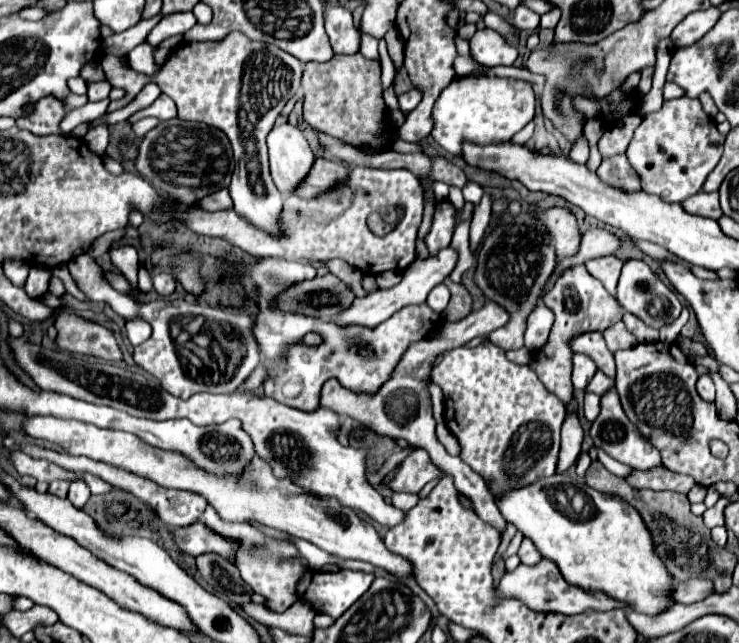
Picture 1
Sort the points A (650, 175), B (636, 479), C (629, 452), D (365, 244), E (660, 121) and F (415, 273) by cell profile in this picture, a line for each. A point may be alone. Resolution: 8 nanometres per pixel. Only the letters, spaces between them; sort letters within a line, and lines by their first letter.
A E
B
C
D
F

